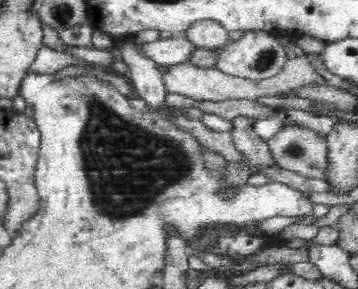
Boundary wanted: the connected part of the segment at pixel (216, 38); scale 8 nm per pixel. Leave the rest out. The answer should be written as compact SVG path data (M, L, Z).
M201 20L199 23L193 23L187 29L183 36L193 42L196 48L215 50L231 42L230 32L221 23L214 20Z

